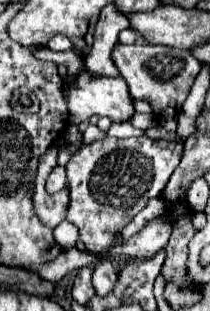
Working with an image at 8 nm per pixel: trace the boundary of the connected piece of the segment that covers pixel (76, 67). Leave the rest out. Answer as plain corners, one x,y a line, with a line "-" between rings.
44,46
44,50
38,52
38,58
42,60
52,60
56,64
66,64
67,74
65,78
76,78
80,72
84,71
84,64
78,58
78,54
74,54
74,50
66,50
66,52
52,52

